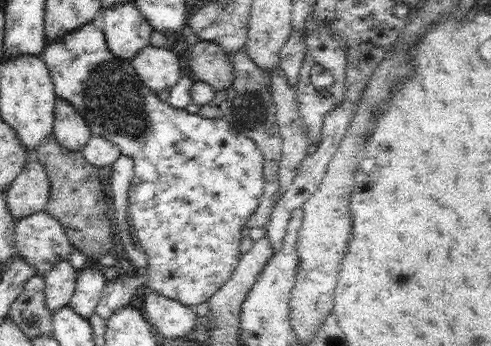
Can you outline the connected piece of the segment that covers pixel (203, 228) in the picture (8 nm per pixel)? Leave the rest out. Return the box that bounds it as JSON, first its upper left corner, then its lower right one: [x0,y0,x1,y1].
[41,21,264,307]

